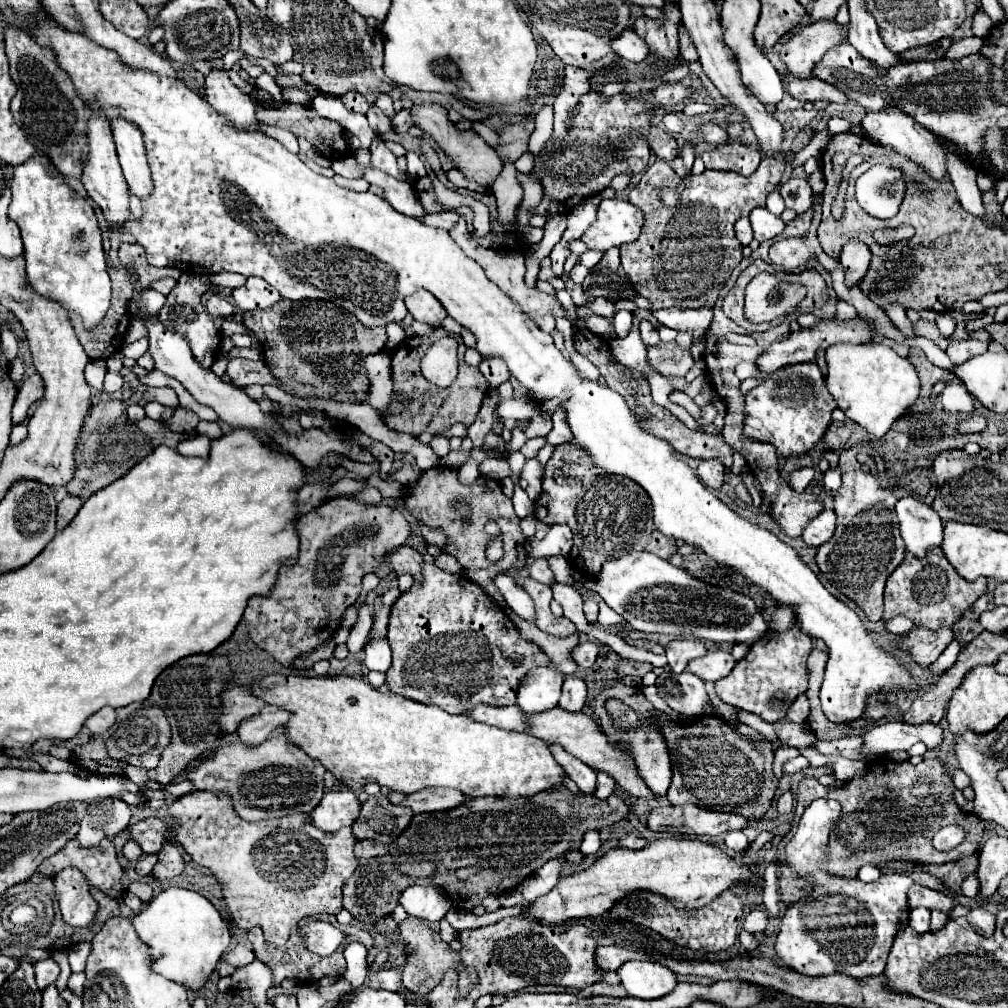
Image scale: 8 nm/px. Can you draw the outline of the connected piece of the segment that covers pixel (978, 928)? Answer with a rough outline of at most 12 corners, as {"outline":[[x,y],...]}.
{"outline":[[982,907],[968,911],[966,919],[982,937],[994,933],[994,919]]}

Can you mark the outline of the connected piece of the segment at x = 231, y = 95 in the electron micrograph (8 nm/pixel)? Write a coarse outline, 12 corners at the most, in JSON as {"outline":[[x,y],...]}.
{"outline":[[222,59],[206,75],[206,99],[238,129],[256,127],[256,103],[232,85]]}

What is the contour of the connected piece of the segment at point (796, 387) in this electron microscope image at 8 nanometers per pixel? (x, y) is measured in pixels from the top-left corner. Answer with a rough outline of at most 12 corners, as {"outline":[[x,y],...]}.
{"outline":[[814,361],[746,395],[742,435],[778,457],[812,451],[832,423]]}

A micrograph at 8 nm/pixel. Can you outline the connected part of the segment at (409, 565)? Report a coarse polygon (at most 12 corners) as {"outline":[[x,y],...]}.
{"outline":[[402,545],[390,553],[392,569],[422,581],[424,559],[416,549]]}

